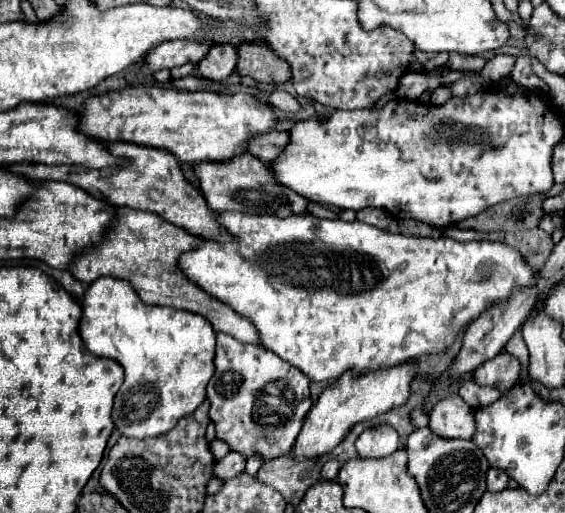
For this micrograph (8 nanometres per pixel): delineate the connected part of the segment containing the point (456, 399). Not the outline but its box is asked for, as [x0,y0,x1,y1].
[429,395,475,439]

